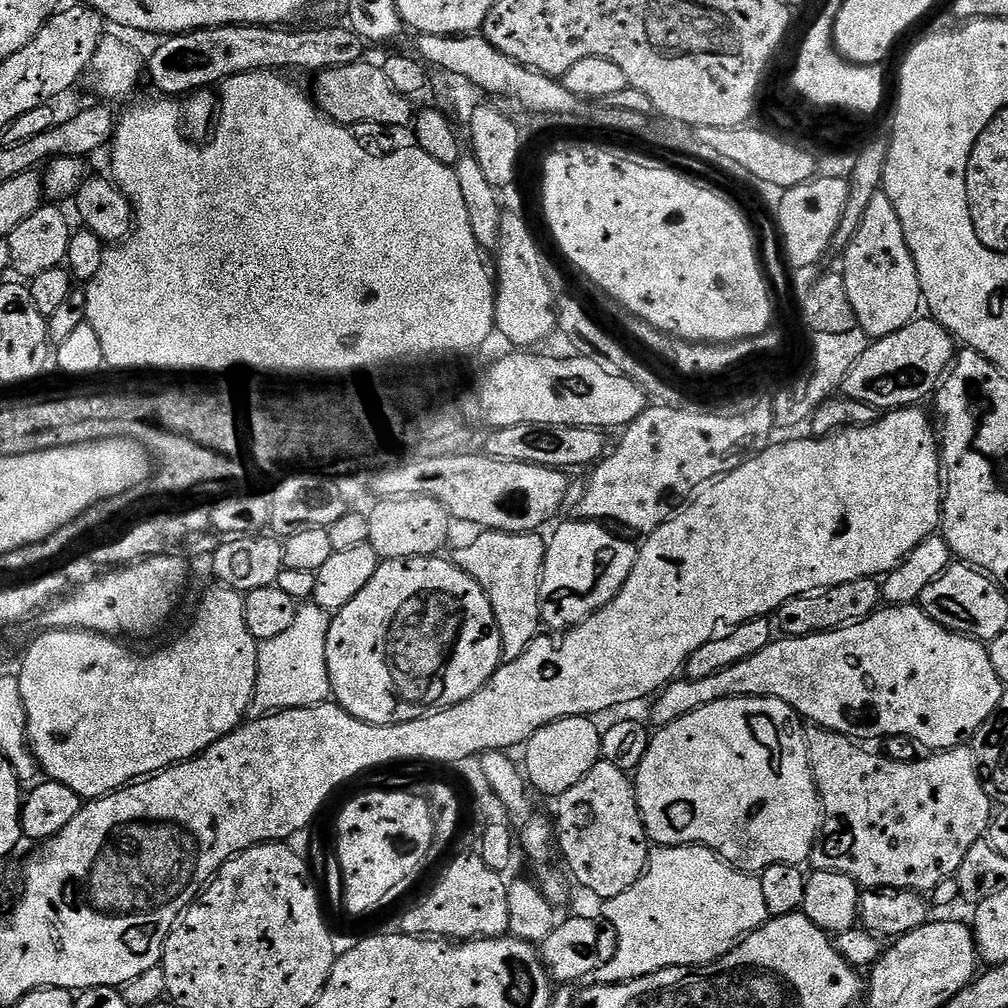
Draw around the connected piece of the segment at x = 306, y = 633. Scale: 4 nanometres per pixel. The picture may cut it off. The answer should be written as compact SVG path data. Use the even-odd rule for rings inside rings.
M304 602L296 609L294 626L278 634L278 638L270 638L259 645L256 689L250 709L253 717L285 712L291 708L309 708L329 699L331 684L325 652L331 625L331 613L315 602Z

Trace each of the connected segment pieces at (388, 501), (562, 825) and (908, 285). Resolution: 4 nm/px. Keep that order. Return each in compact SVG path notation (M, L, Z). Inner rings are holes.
M428 496L384 498L367 513L370 522L368 543L381 561L405 560L411 556L434 556L448 540L450 517L444 507Z
M601 759L578 786L570 786L555 804L554 840L568 863L570 876L572 871L571 879L600 896L601 901L630 890L648 867L650 841L629 773Z
M882 190L870 198L870 206L866 206L866 214L862 214L862 222L843 252L842 275L846 282L846 298L850 298L850 306L854 306L856 327L869 338L886 338L921 315L918 270L906 246L902 222L898 222L898 210L894 210L894 202L890 202Z

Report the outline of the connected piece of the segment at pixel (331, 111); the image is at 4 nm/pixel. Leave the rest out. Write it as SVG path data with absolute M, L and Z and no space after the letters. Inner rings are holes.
M369 62L351 64L341 68L325 68L315 77L316 92L314 99L337 124L351 126L358 122L378 122L387 124L393 130L399 130L403 124L411 125L414 120L413 101L409 97L398 94L394 86L390 86L390 78L386 78L383 67L376 68Z

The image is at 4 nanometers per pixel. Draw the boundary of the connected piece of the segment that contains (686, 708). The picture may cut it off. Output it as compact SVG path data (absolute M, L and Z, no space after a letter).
M901 604L899 606L884 606L872 613L872 615L859 620L856 624L847 624L845 628L834 628L827 632L814 632L811 636L789 636L787 638L773 639L758 654L738 662L734 666L726 666L726 670L718 670L718 674L710 674L710 678L701 680L689 680L677 678L664 685L658 695L651 701L652 720L651 723L657 729L662 729L670 722L698 710L715 700L728 700L731 696L773 696L782 702L790 704L795 712L805 721L811 722L817 728L829 728L843 736L850 736L857 742L868 742L864 740L880 740L883 736L909 736L917 740L924 750L947 750L961 747L965 742L971 741L978 729L986 721L992 719L996 708L1000 704L1002 694L1006 691L1005 685L1001 684L998 674L994 674L994 666L990 666L990 654L987 647L981 641L965 636L963 632L951 632L943 628L938 622L934 622L926 615L923 608L916 604Z

